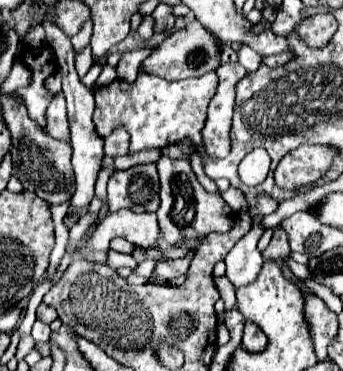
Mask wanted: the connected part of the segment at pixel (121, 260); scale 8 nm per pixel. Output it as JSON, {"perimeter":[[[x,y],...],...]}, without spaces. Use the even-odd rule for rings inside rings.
{"perimeter":[[[108,250],[108,256],[106,256],[106,264],[112,268],[112,270],[118,270],[120,266],[128,266],[128,268],[134,268],[136,266],[136,260],[128,254],[120,254],[120,252],[114,252],[114,250]]]}

